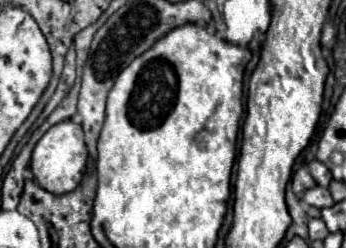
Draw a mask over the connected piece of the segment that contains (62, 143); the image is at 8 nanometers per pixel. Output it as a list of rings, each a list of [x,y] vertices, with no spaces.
[[[64,120],[54,124],[34,146],[32,150],[32,160],[30,160],[30,170],[34,174],[34,182],[40,188],[46,188],[48,192],[54,194],[66,194],[72,192],[84,174],[86,168],[86,158],[88,158],[88,150],[84,144],[84,132],[82,126],[74,124],[72,120]]]

